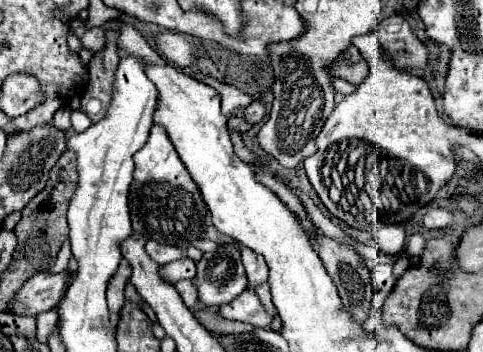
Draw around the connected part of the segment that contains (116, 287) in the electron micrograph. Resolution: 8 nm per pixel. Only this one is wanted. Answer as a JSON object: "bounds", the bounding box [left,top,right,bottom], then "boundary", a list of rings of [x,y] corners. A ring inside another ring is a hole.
{"bounds":[109,258,131,312],"boundary":[[[123,258],[117,274],[113,276],[113,282],[109,282],[109,310],[111,312],[117,312],[123,308],[123,304],[125,304],[125,282],[129,280],[131,272],[131,264]]]}

